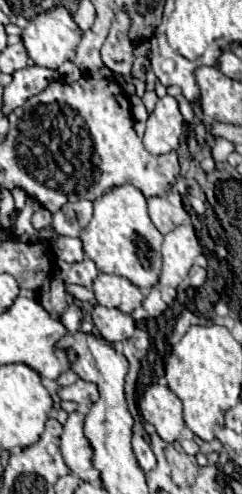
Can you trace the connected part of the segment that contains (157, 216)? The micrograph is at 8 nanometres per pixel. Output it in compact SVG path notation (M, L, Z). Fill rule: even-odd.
M150 197L148 199L148 213L152 223L156 225L156 229L166 235L168 231L172 231L174 227L188 223L190 217L182 207L174 207L168 199L164 197Z

